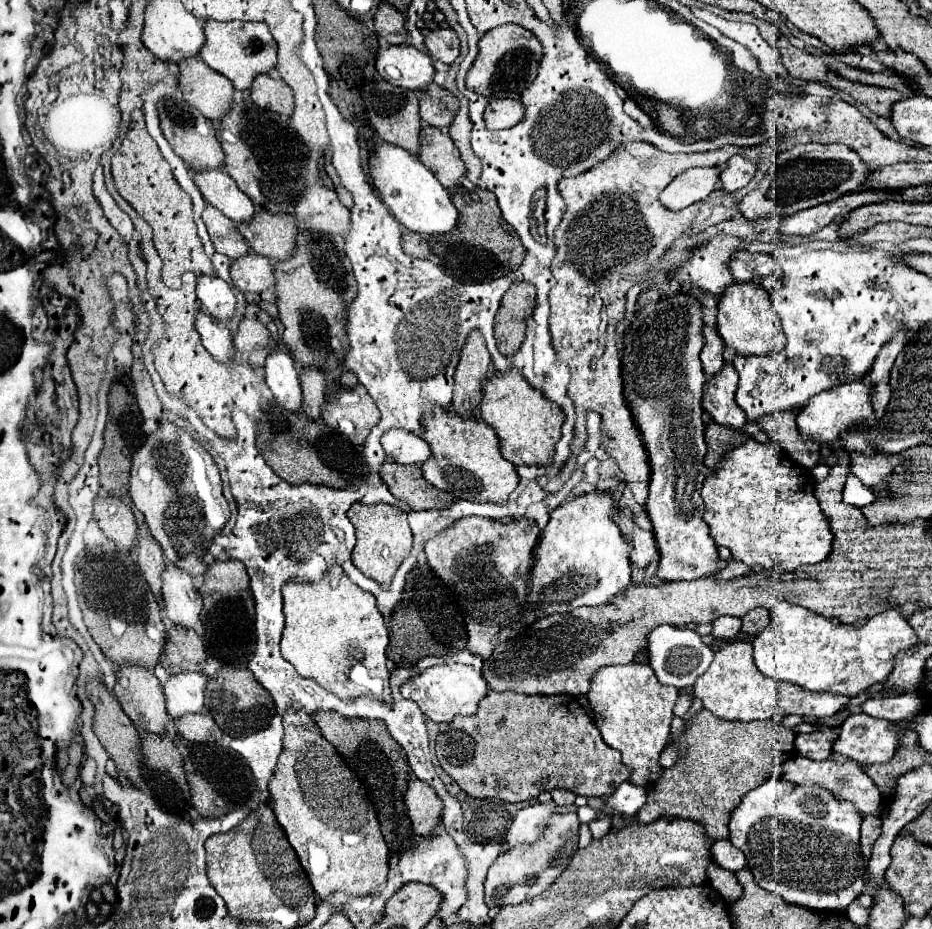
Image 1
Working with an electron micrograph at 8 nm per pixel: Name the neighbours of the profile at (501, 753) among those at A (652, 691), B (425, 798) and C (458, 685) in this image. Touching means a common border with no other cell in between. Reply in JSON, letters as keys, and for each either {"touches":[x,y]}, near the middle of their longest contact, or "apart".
{"A":{"touches":[612,749]},"B":"apart","C":{"touches":[474,712]}}

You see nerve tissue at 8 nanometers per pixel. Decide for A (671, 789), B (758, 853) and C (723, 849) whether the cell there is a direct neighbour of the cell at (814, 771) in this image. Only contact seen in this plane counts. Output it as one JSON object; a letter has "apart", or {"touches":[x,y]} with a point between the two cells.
{"A":{"touches":[783,762]},"B":{"touches":[821,788]},"C":"apart"}

